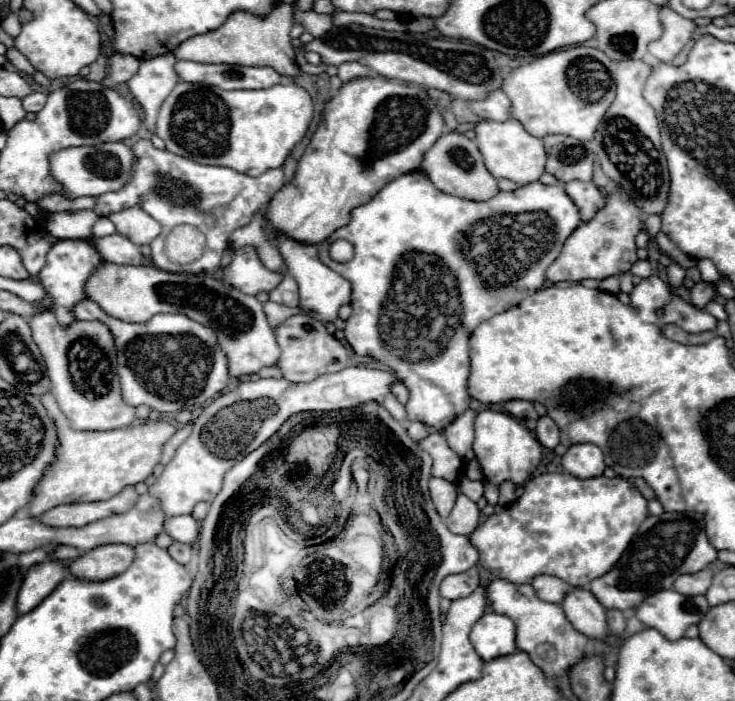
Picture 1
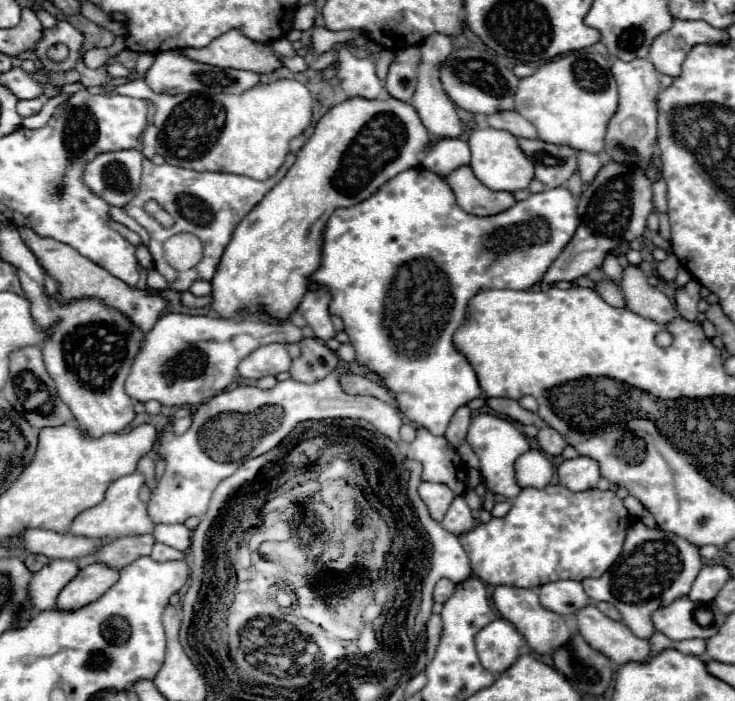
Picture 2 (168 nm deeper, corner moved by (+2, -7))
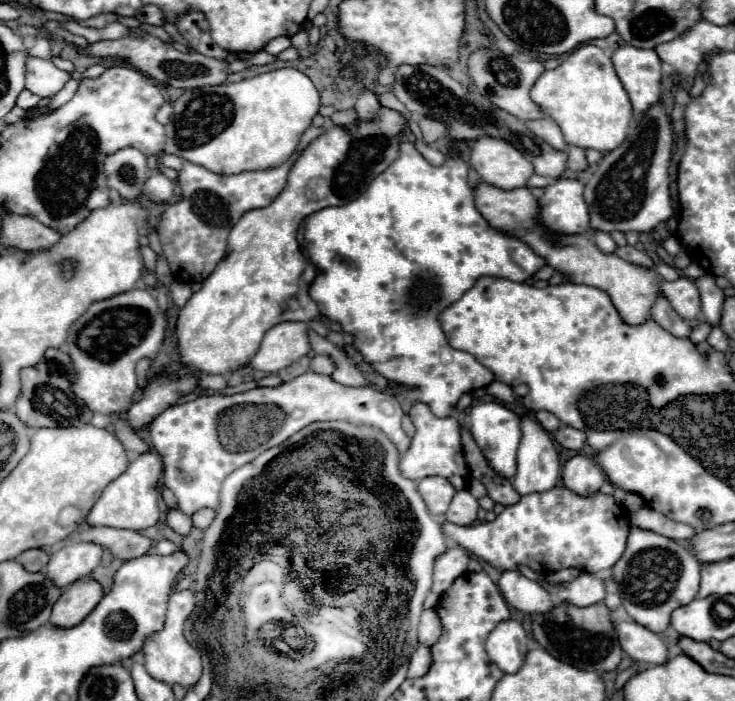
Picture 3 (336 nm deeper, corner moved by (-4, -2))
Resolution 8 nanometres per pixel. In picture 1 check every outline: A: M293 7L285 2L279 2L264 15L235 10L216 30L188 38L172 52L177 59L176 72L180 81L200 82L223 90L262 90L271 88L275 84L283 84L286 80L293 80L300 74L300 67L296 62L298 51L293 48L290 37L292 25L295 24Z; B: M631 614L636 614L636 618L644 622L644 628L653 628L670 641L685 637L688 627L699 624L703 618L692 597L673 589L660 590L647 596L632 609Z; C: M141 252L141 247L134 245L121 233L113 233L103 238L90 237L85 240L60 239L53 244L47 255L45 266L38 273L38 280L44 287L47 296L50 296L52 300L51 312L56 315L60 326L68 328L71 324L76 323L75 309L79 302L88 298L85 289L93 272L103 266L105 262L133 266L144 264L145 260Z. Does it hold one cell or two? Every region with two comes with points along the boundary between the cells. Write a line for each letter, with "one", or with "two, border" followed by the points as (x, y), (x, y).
A: two, border (177, 61), (184, 59), (200, 61), (202, 63), (268, 65), (286, 79)
B: one
C: two, border (89, 239), (96, 250), (105, 261)

